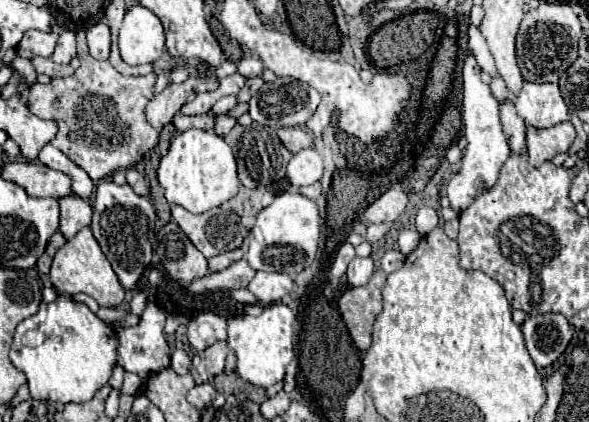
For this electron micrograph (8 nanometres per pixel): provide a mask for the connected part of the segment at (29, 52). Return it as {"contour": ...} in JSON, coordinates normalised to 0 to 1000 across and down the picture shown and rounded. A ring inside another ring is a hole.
{"contour":[[[48,71],[34,95],[34,104],[27,109],[27,128],[41,137],[85,133],[98,100],[98,81],[102,81],[98,71],[88,71],[85,81],[71,81],[68,71]]]}

